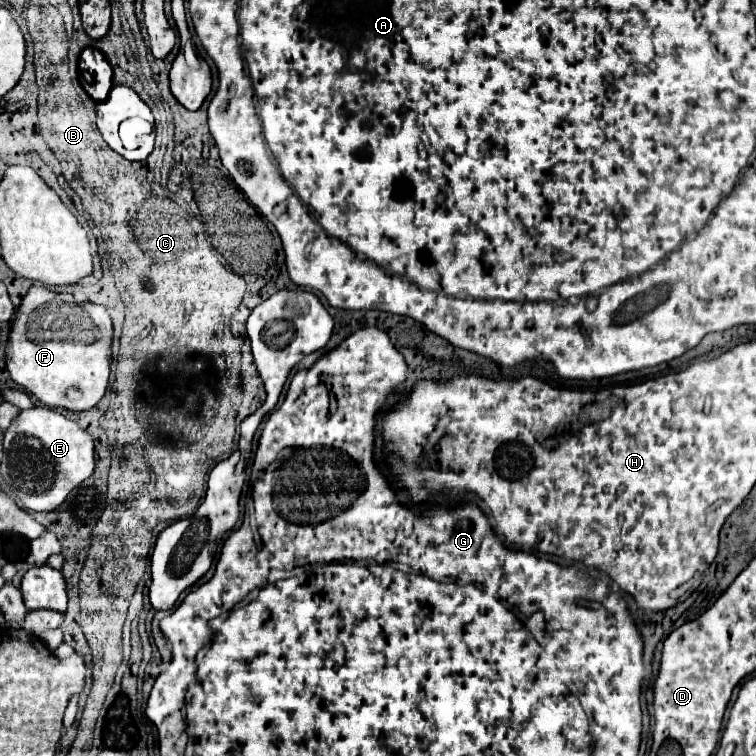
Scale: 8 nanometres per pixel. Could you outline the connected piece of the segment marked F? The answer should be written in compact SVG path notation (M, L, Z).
M32 286L22 298L22 304L16 308L12 320L12 332L6 346L6 368L12 380L36 400L52 408L66 408L74 412L94 408L106 388L112 362L112 320L104 306L82 302L78 304L72 294L56 294L44 286Z

